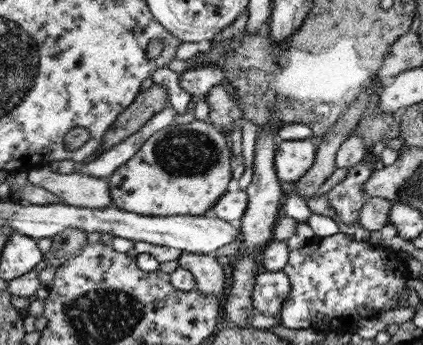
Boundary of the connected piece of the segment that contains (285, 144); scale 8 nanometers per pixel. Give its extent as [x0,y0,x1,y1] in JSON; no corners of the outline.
[274,138,317,182]

